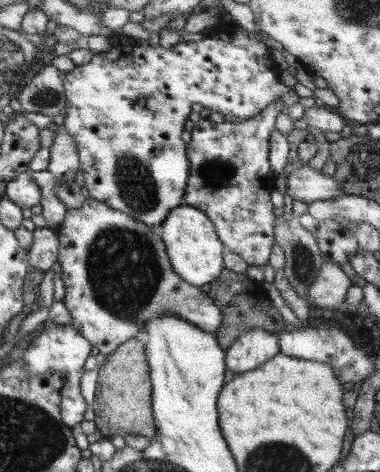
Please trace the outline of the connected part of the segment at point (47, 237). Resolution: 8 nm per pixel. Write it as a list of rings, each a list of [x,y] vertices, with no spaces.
[[[35,228],[31,233],[32,242],[28,249],[29,264],[35,270],[41,271],[43,276],[57,259],[58,239],[55,229]]]

